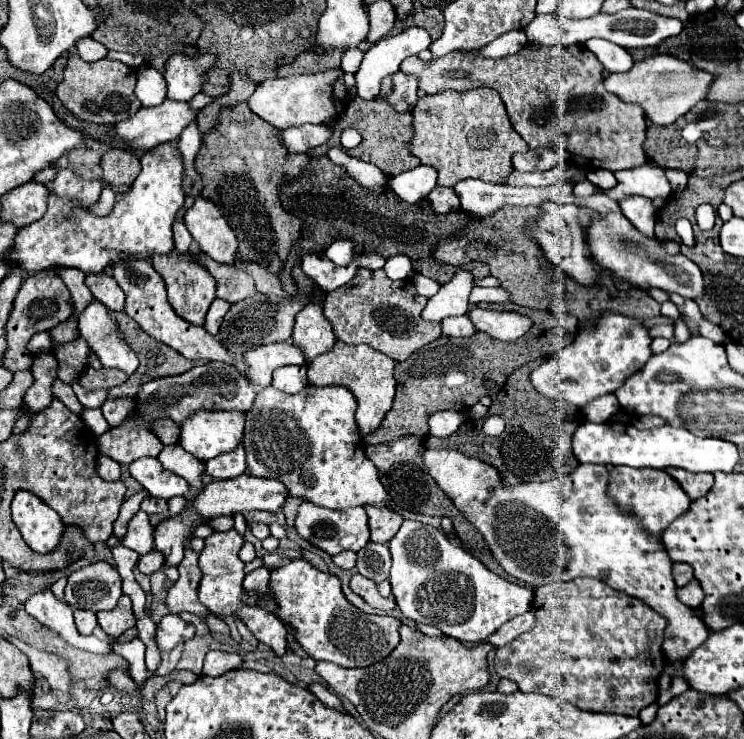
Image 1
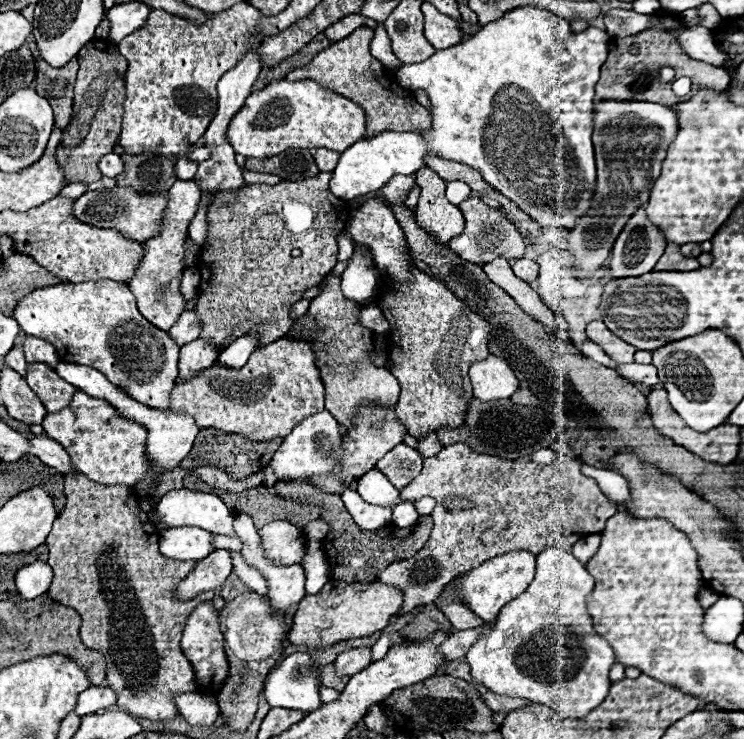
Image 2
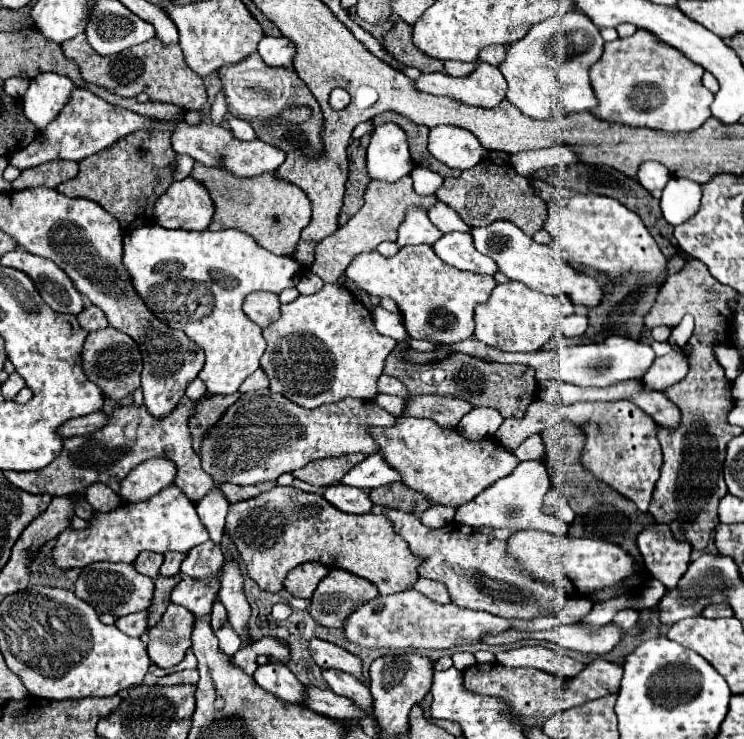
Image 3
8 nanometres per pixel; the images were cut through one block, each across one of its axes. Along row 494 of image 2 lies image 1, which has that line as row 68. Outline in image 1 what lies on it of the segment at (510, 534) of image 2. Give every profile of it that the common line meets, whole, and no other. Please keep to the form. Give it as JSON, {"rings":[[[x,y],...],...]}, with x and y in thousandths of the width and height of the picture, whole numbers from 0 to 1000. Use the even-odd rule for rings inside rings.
{"rings":[[[707,60],[699,70],[688,76],[677,76],[669,81],[651,78],[640,70],[624,70],[610,68],[583,84],[567,84],[565,78],[554,76],[546,78],[538,87],[538,95],[543,100],[556,100],[562,106],[562,116],[573,127],[589,127],[597,122],[632,122],[642,116],[656,116],[667,122],[683,149],[688,173],[702,184],[702,189],[715,200],[742,200],[742,203],[761,203],[766,219],[774,225],[782,225],[785,230],[841,230],[863,225],[871,211],[866,206],[866,189],[868,189],[868,157],[866,149],[860,149],[858,141],[841,141],[828,127],[817,124],[812,119],[812,89],[801,84],[801,76],[788,62],[720,62]],[[602,95],[626,95],[632,97],[624,108],[599,106],[597,97]]]}

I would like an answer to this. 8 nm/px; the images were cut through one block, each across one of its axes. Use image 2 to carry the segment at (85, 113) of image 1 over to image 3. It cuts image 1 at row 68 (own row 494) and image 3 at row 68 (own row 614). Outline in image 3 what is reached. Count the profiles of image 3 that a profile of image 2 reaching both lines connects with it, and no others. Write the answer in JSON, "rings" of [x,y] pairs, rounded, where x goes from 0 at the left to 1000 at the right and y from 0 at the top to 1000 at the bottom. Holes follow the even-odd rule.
{"rings":[[[105,46],[102,51],[86,57],[83,68],[89,78],[97,78],[108,89],[116,111],[126,111],[167,133],[180,133],[188,124],[196,124],[207,138],[228,138],[247,149],[269,149],[277,141],[277,116],[263,97],[253,95],[239,60],[218,60],[212,51],[204,51],[161,73],[134,76],[118,60],[116,46]]]}

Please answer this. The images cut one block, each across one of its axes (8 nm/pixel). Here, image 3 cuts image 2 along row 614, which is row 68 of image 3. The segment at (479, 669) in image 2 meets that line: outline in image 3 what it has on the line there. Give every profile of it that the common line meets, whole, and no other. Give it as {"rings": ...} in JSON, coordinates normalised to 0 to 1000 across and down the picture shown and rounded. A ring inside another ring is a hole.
{"rings":[[[780,16],[750,19],[734,24],[726,32],[718,32],[702,54],[683,65],[680,78],[669,89],[683,111],[680,135],[718,162],[798,149],[804,143],[804,135],[793,116],[790,95],[798,84],[806,81],[809,62],[812,54],[806,49],[806,41]],[[753,43],[761,49],[747,49]]]}

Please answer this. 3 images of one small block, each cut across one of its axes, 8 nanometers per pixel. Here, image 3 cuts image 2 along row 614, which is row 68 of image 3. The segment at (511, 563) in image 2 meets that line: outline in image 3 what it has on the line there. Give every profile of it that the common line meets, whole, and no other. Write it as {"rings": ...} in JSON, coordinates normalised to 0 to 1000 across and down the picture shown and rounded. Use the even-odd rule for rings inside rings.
{"rings":[[[642,84],[642,92],[629,106],[608,106],[605,100],[565,100],[556,119],[570,127],[591,127],[613,133],[632,143],[664,146],[677,135],[680,111],[667,89]]]}

